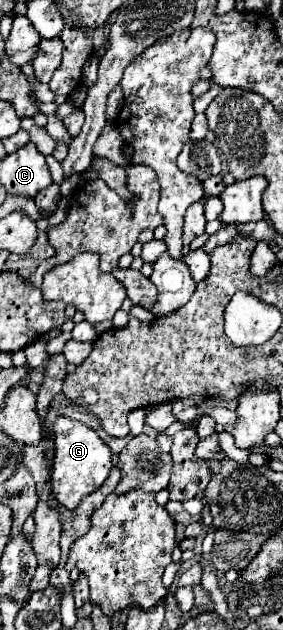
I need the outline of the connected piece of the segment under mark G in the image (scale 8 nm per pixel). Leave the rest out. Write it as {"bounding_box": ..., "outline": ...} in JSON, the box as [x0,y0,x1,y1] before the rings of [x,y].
{"bounding_box":[51,416,113,510],"outline":[[[63,416],[57,418],[57,422],[53,424],[53,434],[55,434],[55,460],[53,460],[53,472],[51,472],[53,496],[65,508],[75,510],[85,496],[95,492],[107,480],[113,468],[113,458],[111,458],[113,452],[97,436],[95,430],[71,418],[63,418]]]}

